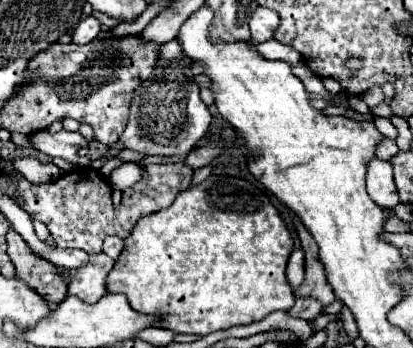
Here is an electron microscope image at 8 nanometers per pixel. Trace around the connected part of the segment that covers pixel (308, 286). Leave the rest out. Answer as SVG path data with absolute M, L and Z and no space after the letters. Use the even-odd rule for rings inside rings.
M292 213L292 221L294 221L294 227L298 231L304 255L306 255L306 277L304 277L302 287L298 287L294 293L298 297L314 297L314 299L322 301L322 305L330 305L336 297L334 297L332 287L326 281L324 265L320 265L318 245L316 245L314 237L308 233L308 229L304 229L302 221L294 213Z

